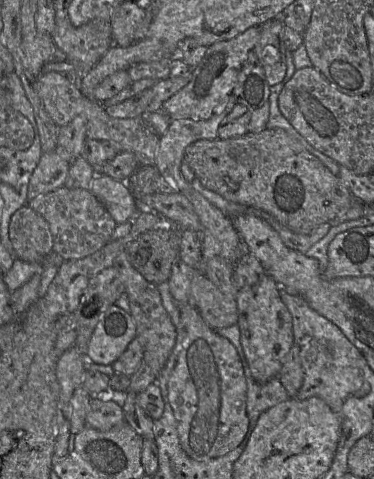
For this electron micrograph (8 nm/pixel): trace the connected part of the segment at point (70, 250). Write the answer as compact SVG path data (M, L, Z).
M64 185L28 200L26 205L48 222L53 237L53 252L64 260L78 260L97 252L108 243L118 225L105 206L86 189L70 189Z

